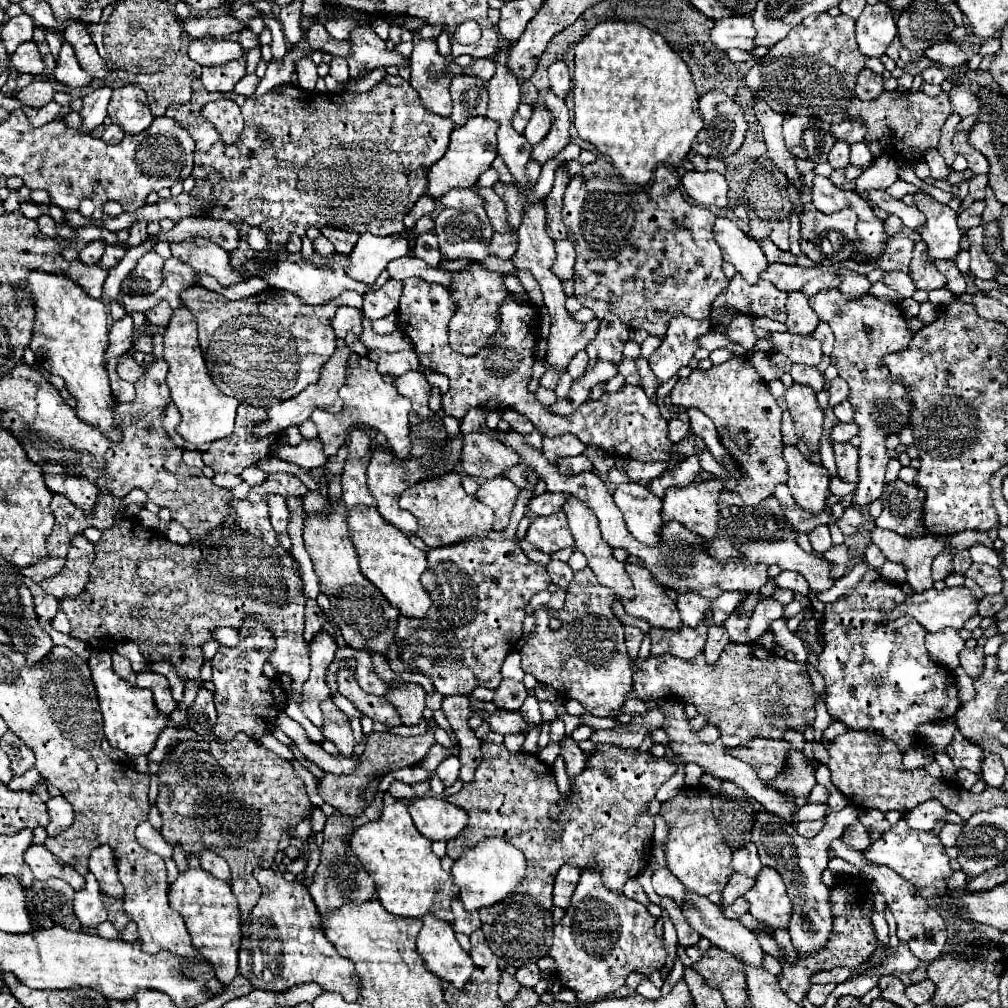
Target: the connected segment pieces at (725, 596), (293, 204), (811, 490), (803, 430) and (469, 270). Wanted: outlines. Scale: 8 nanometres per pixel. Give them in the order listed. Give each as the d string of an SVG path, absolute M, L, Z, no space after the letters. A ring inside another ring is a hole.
M722 592L718 598L704 598L700 594L680 594L676 606L686 626L696 628L700 622L708 618L712 618L714 624L720 626L742 600L744 594L740 592Z
M384 76L384 80L372 86L368 92L356 94L346 90L334 94L334 98L326 98L316 92L304 92L294 84L276 86L260 98L248 98L234 92L208 92L200 80L194 80L190 102L170 104L166 116L178 120L196 142L192 170L196 186L190 194L198 200L206 200L208 208L202 212L202 216L230 222L238 230L244 226L258 226L270 236L272 244L286 244L292 232L306 236L310 226L346 228L358 234L372 232L376 236L402 236L406 232L402 218L426 192L426 170L444 156L448 150L448 138L454 130L454 122L450 118L440 118L432 112L426 112L418 100L418 92L414 92L414 88L400 76ZM220 98L234 100L244 116L246 126L240 142L234 146L224 144L222 138L218 138L214 126L200 116L200 108L206 102ZM260 132L270 140L268 146L264 146ZM208 172L220 172L222 182L208 186L204 182Z
M784 446L784 460L788 462L788 488L796 500L796 504L810 512L820 514L826 508L826 492L828 492L828 470L822 464L808 462L796 446Z
M794 384L786 390L786 402L798 438L810 448L810 452L818 452L824 426L824 410L818 406L814 390Z
M470 262L466 268L452 274L452 284L446 286L450 292L450 298L456 304L454 318L448 324L448 334L450 334L450 348L458 354L464 356L474 356L482 348L490 344L494 334L500 328L500 306L510 294L504 286L504 274L492 272L484 268L478 262Z

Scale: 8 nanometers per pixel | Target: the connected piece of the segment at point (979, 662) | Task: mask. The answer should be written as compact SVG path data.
M980 646L976 648L964 648L960 652L960 666L966 670L968 676L976 678L984 670L984 650Z

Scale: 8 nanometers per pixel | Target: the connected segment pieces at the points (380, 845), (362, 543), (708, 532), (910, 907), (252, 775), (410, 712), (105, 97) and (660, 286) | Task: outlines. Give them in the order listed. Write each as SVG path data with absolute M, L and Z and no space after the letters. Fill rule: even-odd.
M384 792L380 818L360 826L352 834L350 846L374 876L378 900L392 914L422 918L428 912L436 912L438 918L452 924L450 902L454 894L458 896L460 888L454 884L452 876L440 868L440 858L432 852L432 842L414 828L408 806L402 800Z
M348 458L342 470L342 500L348 512L348 536L358 550L360 570L386 596L386 600L390 600L390 604L398 606L404 616L422 618L432 606L428 592L424 592L420 584L420 574L426 570L426 554L418 550L406 534L398 532L398 528L382 520L366 486L366 468L366 460Z
M710 480L710 484L670 488L662 500L662 520L678 520L706 540L714 540L718 534L718 498L722 490L724 486L720 480Z
M834 840L830 846L836 852L836 856L840 856L842 860L848 860L848 862L852 862L852 864L856 864L860 868L862 876L870 882L870 888L874 892L882 892L886 896L886 904L892 910L892 914L896 918L896 924L898 924L898 938L900 938L900 942L904 942L904 944L910 946L910 950L912 950L912 954L916 958L920 958L922 962L928 962L930 964L938 956L942 956L942 950L944 950L947 941L944 918L940 916L940 912L936 908L932 908L930 904L926 904L926 900L918 894L916 886L910 884L910 880L904 880L902 876L898 876L894 870L890 870L886 866L868 864L864 860L864 854L862 852L852 850L852 846L844 844L842 840Z
M244 732L236 734L228 742L202 742L202 740L184 740L178 742L172 752L160 762L160 794L156 806L164 818L164 838L174 844L180 842L184 852L198 854L198 848L210 848L222 856L232 874L232 892L238 898L242 914L248 914L260 898L260 886L252 876L256 866L270 866L274 862L282 830L296 826L310 806L304 782L296 778L288 760L282 760L274 752L260 746Z
M400 684L390 690L386 698L398 710L402 724L416 726L424 720L422 712L426 710L426 692L420 684Z
M100 86L96 90L92 90L86 98L84 98L84 108L80 112L84 126L80 128L82 132L92 132L96 126L100 126L106 118L106 106L110 102L112 96L112 88L108 86Z
M596 158L592 164L586 164L580 174L572 176L564 194L562 218L568 240L576 248L574 296L582 306L590 308L598 320L602 320L606 312L612 312L630 330L644 328L650 336L664 338L668 322L678 314L696 320L708 318L714 298L728 284L728 278L722 272L722 252L712 234L716 214L686 202L678 178L666 166L660 166L658 184L638 188L626 184L610 162Z

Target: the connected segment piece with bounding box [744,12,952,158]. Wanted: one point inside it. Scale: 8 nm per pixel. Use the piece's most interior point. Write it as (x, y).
(813, 71)

